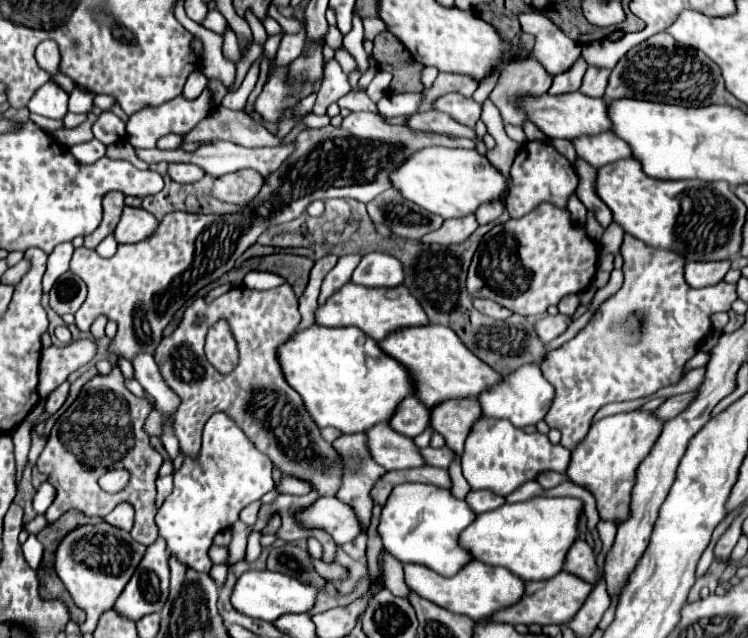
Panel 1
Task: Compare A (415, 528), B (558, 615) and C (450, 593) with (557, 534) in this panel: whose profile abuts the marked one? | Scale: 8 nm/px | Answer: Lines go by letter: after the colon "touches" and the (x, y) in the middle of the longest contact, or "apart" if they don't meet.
A: touches (458, 536)
B: touches (545, 579)
C: touches (500, 566)

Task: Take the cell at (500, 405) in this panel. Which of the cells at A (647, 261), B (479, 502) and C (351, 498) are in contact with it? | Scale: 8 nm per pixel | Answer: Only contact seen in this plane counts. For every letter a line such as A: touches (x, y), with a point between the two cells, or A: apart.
A: touches (551, 386)
B: apart
C: apart

